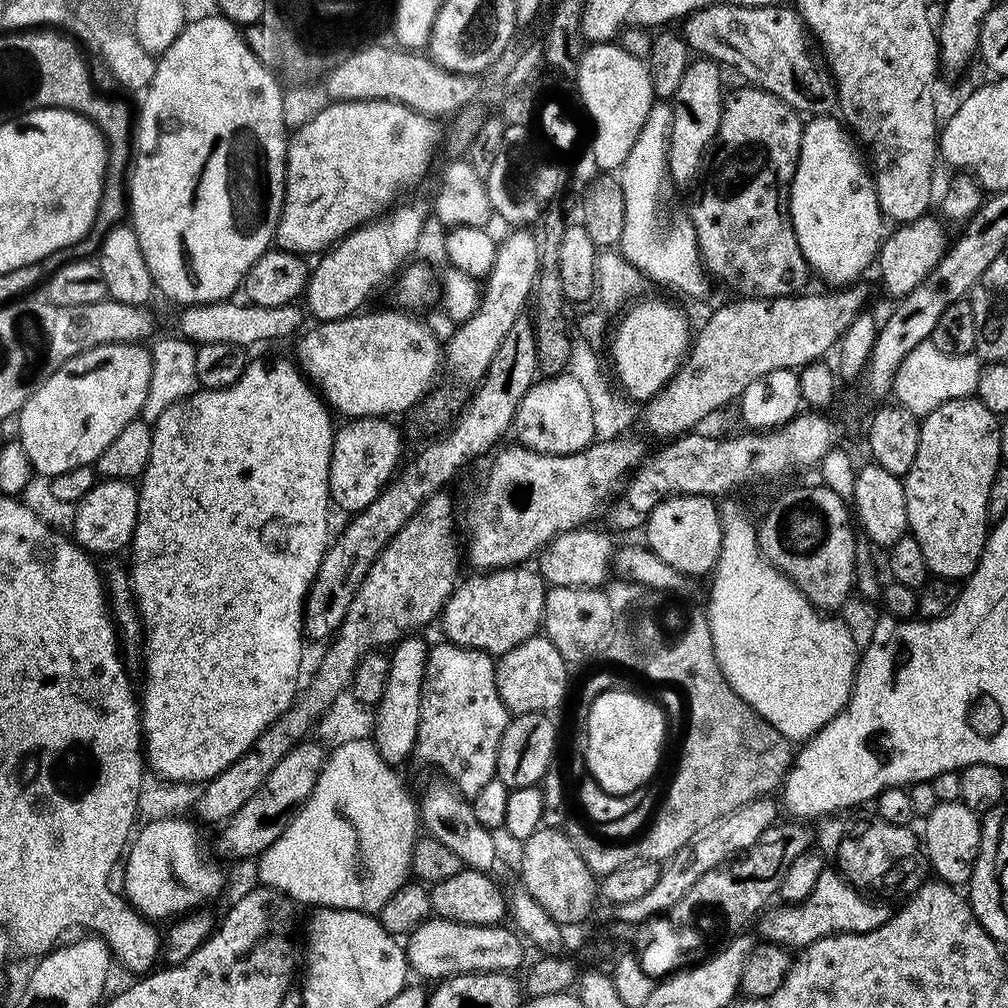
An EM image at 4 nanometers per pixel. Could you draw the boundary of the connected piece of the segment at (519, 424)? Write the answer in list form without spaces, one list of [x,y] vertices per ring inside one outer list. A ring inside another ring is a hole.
[[[569,374],[537,379],[526,394],[526,398],[522,398],[518,406],[514,421],[514,436],[515,432],[520,439],[517,441],[523,447],[532,448],[535,452],[544,452],[547,456],[568,456],[571,452],[581,452],[596,440],[593,411],[590,408],[590,399],[585,387]]]

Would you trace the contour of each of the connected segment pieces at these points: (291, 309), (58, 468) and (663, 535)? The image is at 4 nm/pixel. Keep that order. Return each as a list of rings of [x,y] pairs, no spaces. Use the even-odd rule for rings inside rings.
[[[227,299],[220,300],[216,304],[190,304],[181,307],[180,317],[176,320],[177,326],[180,327],[179,335],[196,346],[210,342],[226,342],[237,344],[240,348],[248,350],[251,349],[251,344],[260,344],[263,340],[284,340],[292,335],[295,337],[305,327],[306,312],[299,303],[286,306],[258,306],[247,302],[232,303],[236,302]]]
[[[143,343],[103,344],[70,358],[70,362],[54,370],[54,374],[50,374],[34,394],[30,394],[18,413],[18,439],[26,450],[26,458],[30,458],[33,473],[40,475],[41,472],[45,478],[51,478],[66,474],[77,466],[95,465],[123,428],[141,415],[150,389],[151,370],[152,354]]]
[[[671,496],[658,506],[646,518],[642,533],[646,546],[662,562],[674,566],[685,578],[692,576],[707,577],[720,560],[722,550],[723,522],[717,501],[711,496]]]

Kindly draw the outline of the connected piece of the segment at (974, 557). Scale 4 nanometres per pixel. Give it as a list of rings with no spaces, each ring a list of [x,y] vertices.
[[[947,400],[921,419],[918,458],[914,458],[914,466],[910,466],[902,479],[908,532],[916,539],[918,546],[922,546],[922,555],[933,577],[960,582],[975,572],[990,531],[990,486],[1001,465],[1000,420],[990,410],[986,410],[980,400]]]

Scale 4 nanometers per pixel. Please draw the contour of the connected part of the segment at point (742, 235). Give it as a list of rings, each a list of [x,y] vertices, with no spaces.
[[[755,86],[740,87],[744,88],[738,89],[737,92],[729,91],[724,101],[722,122],[718,126],[718,134],[714,141],[714,147],[710,152],[710,163],[707,165],[702,179],[695,185],[695,188],[697,188],[696,193],[692,196],[692,217],[690,217],[690,223],[692,229],[696,231],[700,261],[704,263],[704,270],[713,281],[721,280],[726,287],[733,288],[736,294],[739,294],[741,297],[794,296],[803,293],[808,288],[806,286],[808,284],[808,276],[810,277],[808,263],[798,246],[796,235],[794,234],[794,226],[792,225],[792,218],[788,214],[788,195],[792,189],[794,170],[798,166],[798,158],[800,157],[801,129],[799,127],[795,128],[792,124],[784,124],[786,105],[782,102],[782,98],[765,92],[763,88],[757,88]]]

